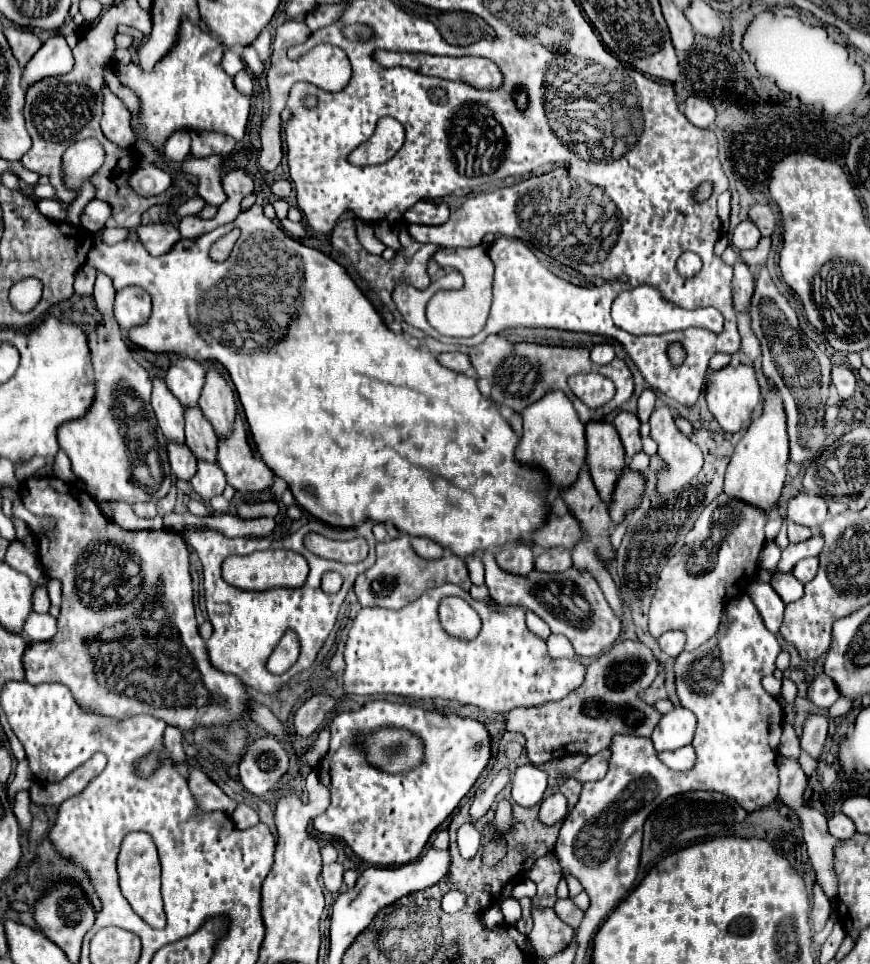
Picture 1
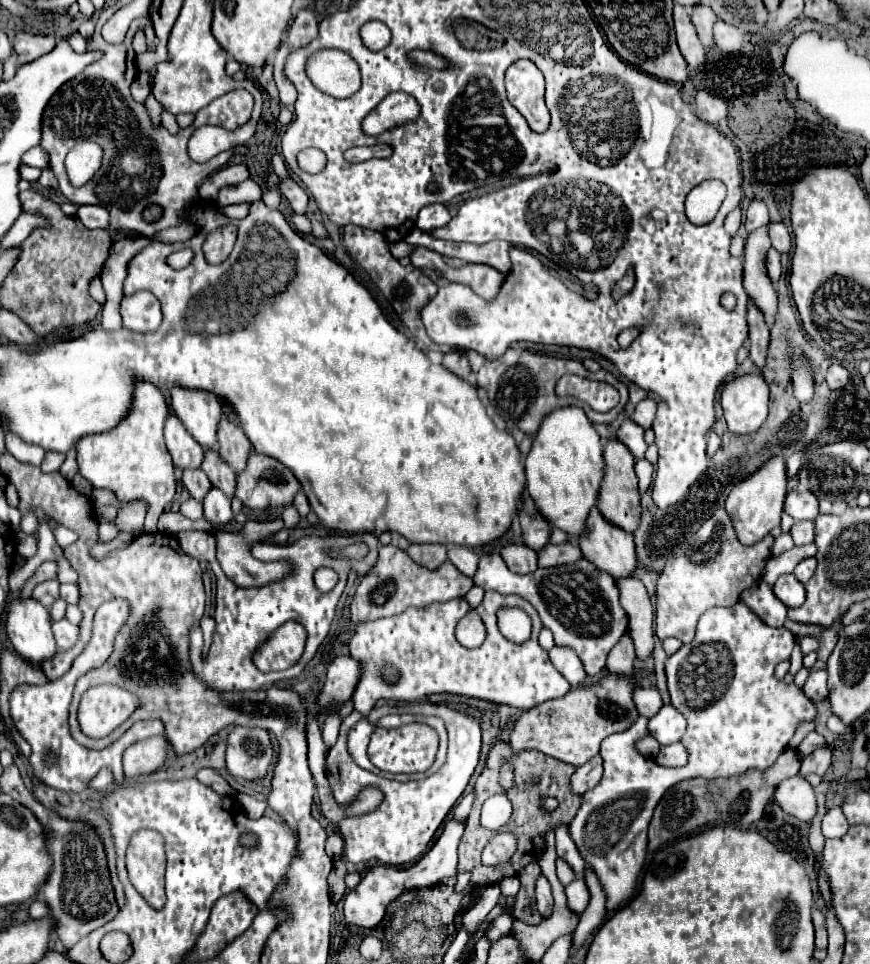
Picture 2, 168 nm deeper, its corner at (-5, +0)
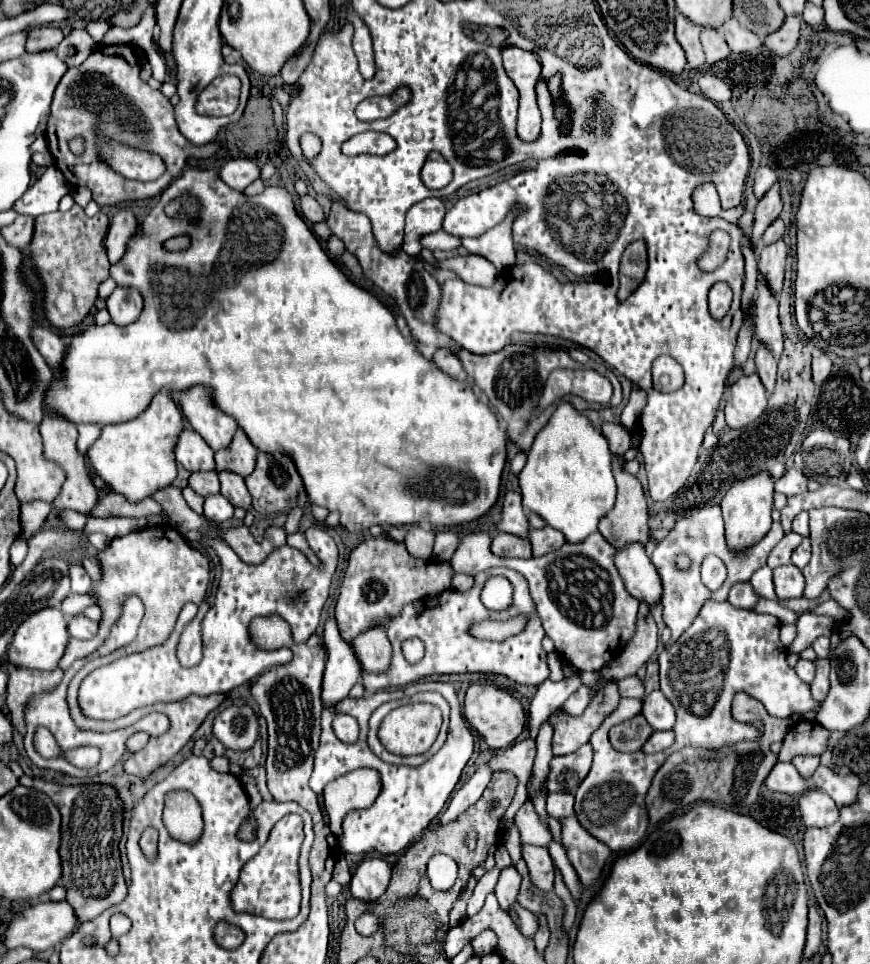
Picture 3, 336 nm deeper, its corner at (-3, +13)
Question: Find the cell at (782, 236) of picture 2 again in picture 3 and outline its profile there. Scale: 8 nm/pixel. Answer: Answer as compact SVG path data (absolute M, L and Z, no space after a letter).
M778 240L760 250L758 268L762 268L762 276L766 276L766 280L770 280L770 286L774 288L774 292L780 292L780 288L782 288L786 256L788 256L788 246L784 240Z

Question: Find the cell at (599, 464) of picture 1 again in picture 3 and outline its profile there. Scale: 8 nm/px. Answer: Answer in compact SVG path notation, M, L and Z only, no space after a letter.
M612 458L612 470L614 470L614 478L618 484L618 496L614 502L614 508L600 518L600 534L614 546L614 548L622 548L628 542L644 542L648 540L648 508L646 508L646 498L644 498L644 490L640 486L640 482L636 480L634 474L624 470L624 460L622 458Z

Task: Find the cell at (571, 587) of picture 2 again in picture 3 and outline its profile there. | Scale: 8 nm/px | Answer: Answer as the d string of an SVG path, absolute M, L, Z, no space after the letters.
M486 532L462 536L462 542L452 556L456 572L476 576L494 566L504 566L520 572L530 586L530 594L538 606L546 636L554 640L556 652L580 670L600 670L614 660L634 634L638 600L630 596L620 574L614 568L614 546L600 532L594 532L582 542L566 542L560 550L540 558L500 558L490 552L492 538Z

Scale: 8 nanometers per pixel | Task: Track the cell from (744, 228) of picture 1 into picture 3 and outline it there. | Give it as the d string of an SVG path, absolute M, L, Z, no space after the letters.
M760 166L754 174L754 196L760 200L768 190L770 186L776 182L776 174L768 168L768 166Z

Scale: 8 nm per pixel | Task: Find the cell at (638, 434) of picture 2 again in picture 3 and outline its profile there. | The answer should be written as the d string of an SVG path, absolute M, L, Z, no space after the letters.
M606 422L606 424L602 424L602 434L606 436L612 454L622 456L632 444L632 434L620 422Z

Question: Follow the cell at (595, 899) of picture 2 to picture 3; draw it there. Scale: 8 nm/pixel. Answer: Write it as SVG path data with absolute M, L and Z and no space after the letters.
M576 816L562 820L562 846L566 848L568 858L580 876L580 882L592 890L598 884L602 870L610 860L610 848L594 840L578 824Z

